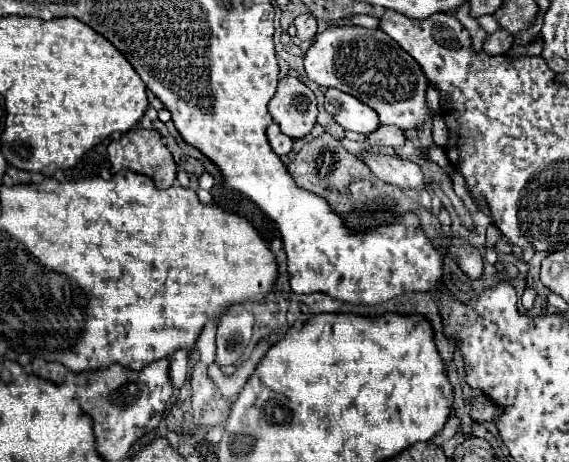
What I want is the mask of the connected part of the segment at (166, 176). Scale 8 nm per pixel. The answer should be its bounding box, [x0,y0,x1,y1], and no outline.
[107,128,177,188]

